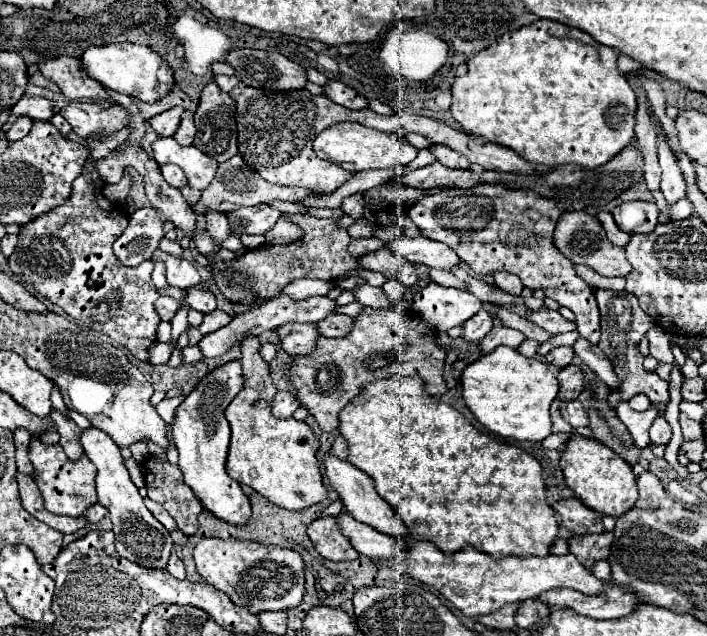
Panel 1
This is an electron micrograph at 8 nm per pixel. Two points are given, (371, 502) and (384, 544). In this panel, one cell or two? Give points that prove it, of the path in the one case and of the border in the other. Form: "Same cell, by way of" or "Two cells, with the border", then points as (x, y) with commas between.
Two cells, with the border (345, 509), (360, 523), (367, 523), (370, 527), (375, 527), (378, 531), (393, 535), (395, 538), (406, 539)

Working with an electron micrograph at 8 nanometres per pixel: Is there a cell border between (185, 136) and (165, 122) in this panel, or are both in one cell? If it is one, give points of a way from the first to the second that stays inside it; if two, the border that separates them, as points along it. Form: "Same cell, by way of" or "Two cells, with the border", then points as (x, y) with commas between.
Two cells, with the border (174, 136), (174, 133), (176, 133), (178, 127), (180, 126), (181, 116), (183, 116), (183, 112), (185, 112), (185, 110)

